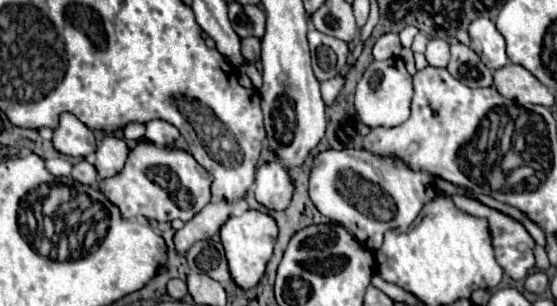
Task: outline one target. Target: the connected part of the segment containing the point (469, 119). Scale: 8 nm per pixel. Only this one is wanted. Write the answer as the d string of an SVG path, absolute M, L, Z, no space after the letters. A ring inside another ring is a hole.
M426 66L424 70L418 70L414 74L410 118L394 128L372 128L362 146L378 154L400 156L402 160L406 160L406 164L410 164L410 168L426 170L428 174L440 176L456 186L482 188L462 174L458 166L458 152L476 136L476 130L486 112L500 104L510 104L510 100L500 96L494 86L470 88L456 80L446 68Z

